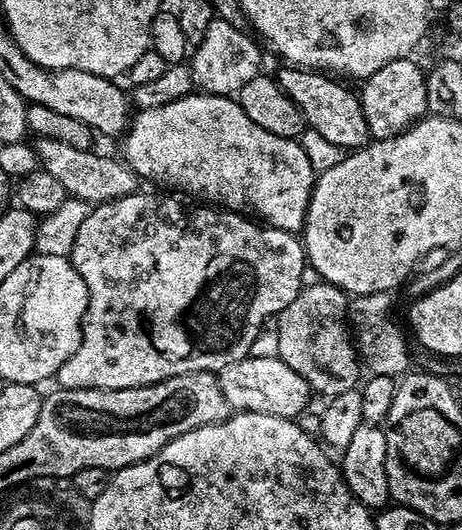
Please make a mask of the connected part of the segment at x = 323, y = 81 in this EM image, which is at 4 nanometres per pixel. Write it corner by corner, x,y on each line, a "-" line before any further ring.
283,65
277,74
277,82
281,89
301,109
308,127
317,129
321,137
333,141
333,145
341,145
345,149
358,149
368,142
369,136
365,125
365,113
359,104
358,94
350,91
338,78
318,69
308,69
294,65

